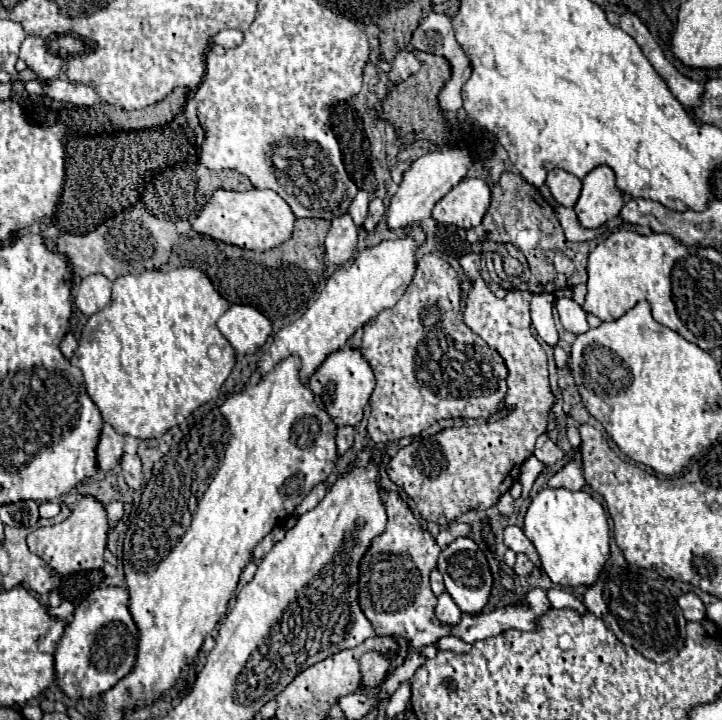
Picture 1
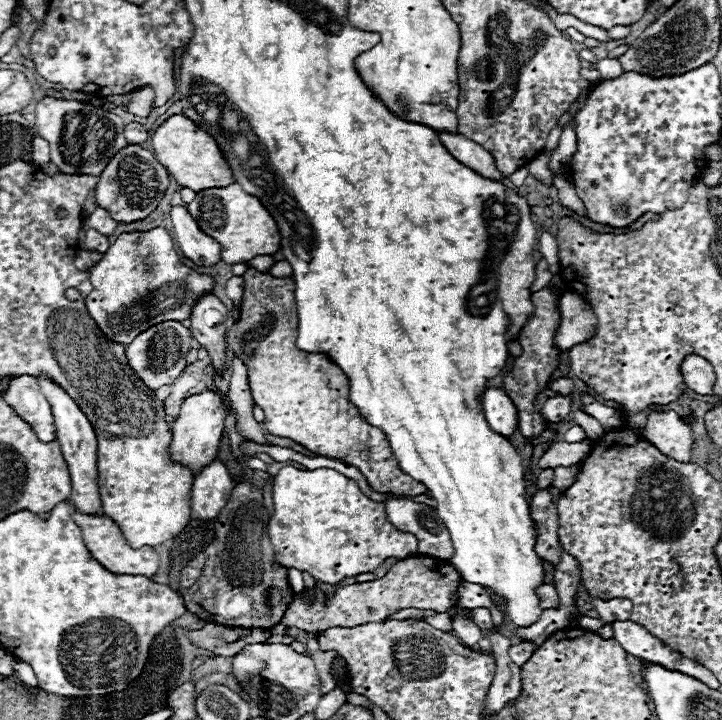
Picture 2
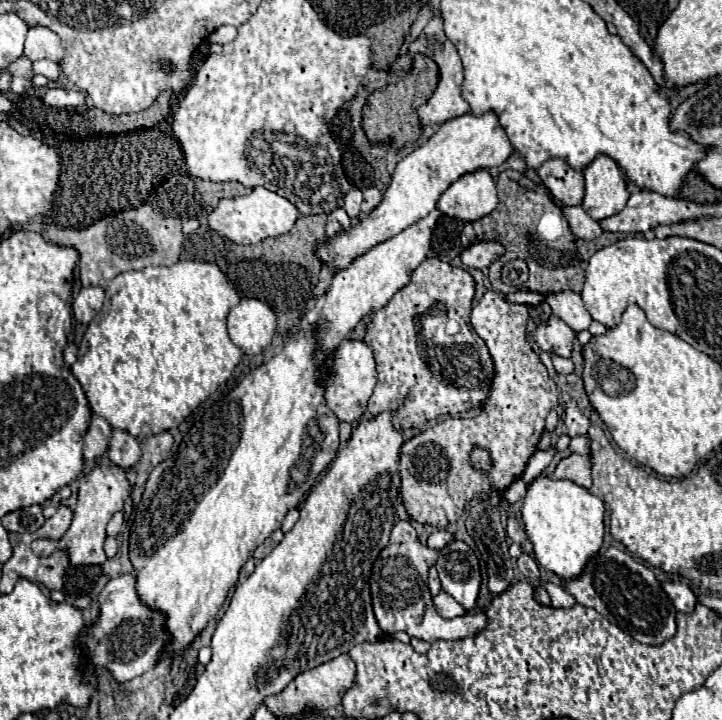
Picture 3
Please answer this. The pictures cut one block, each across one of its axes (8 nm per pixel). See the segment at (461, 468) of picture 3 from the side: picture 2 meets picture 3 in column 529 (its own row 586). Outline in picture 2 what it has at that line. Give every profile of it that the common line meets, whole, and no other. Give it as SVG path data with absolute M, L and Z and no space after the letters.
M408 556L404 560L398 560L380 580L336 588L330 598L320 586L308 588L314 592L314 600L302 600L294 596L292 604L288 606L288 612L284 614L282 624L296 626L298 630L310 634L318 634L332 626L358 626L366 622L378 622L402 608L428 608L434 612L446 612L456 606L456 590L460 586L460 580L462 576L440 558Z

